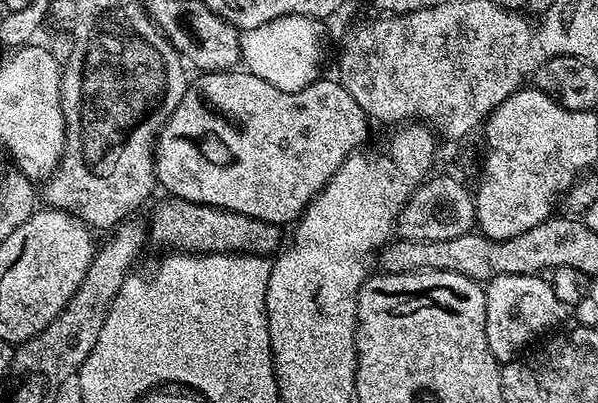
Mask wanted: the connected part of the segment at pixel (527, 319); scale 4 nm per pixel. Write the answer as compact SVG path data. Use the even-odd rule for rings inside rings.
M518 274L496 277L487 282L484 294L486 343L490 343L490 351L501 363L507 363L521 351L527 350L529 348L527 345L539 333L554 328L566 313L566 307L560 302L558 295L554 295L551 284L540 275Z

